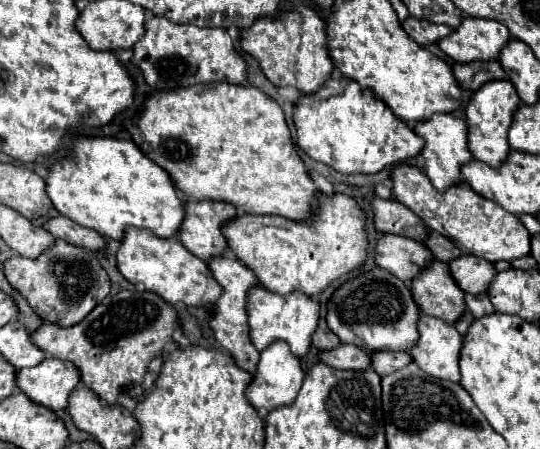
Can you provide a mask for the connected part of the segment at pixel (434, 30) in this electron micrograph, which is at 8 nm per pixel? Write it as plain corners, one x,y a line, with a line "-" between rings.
407,17
401,27
405,29
405,33
417,41
419,45
429,45
429,43
437,43
441,37
447,37
453,29
449,29
447,25
435,25
429,23
425,19
415,19
415,17

